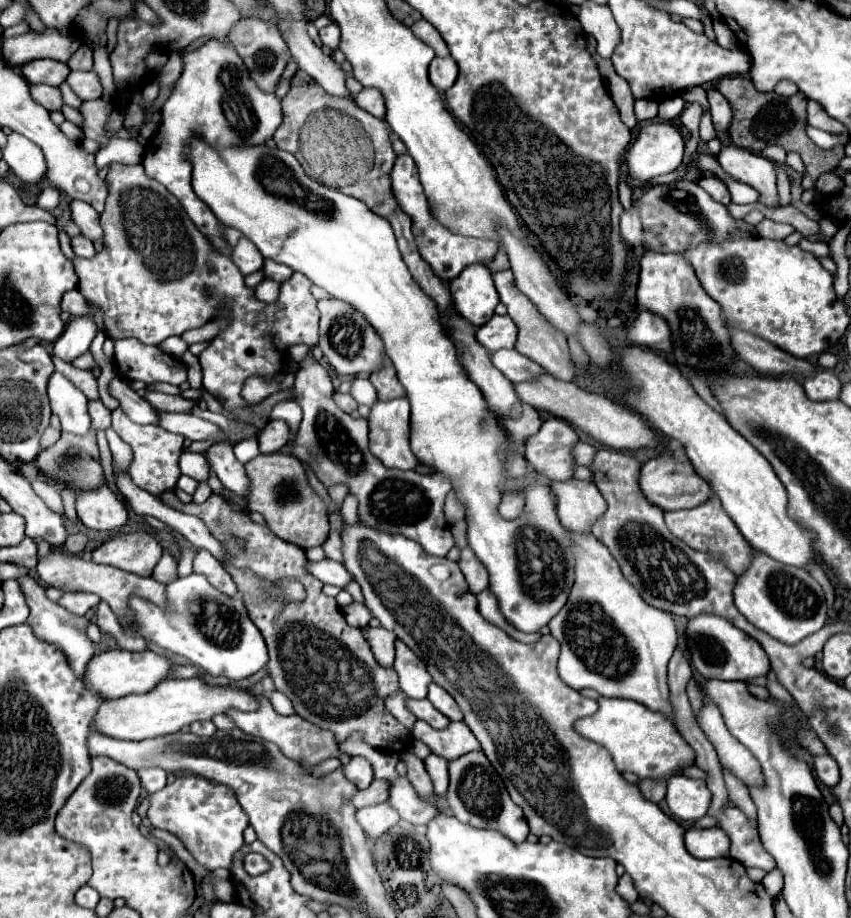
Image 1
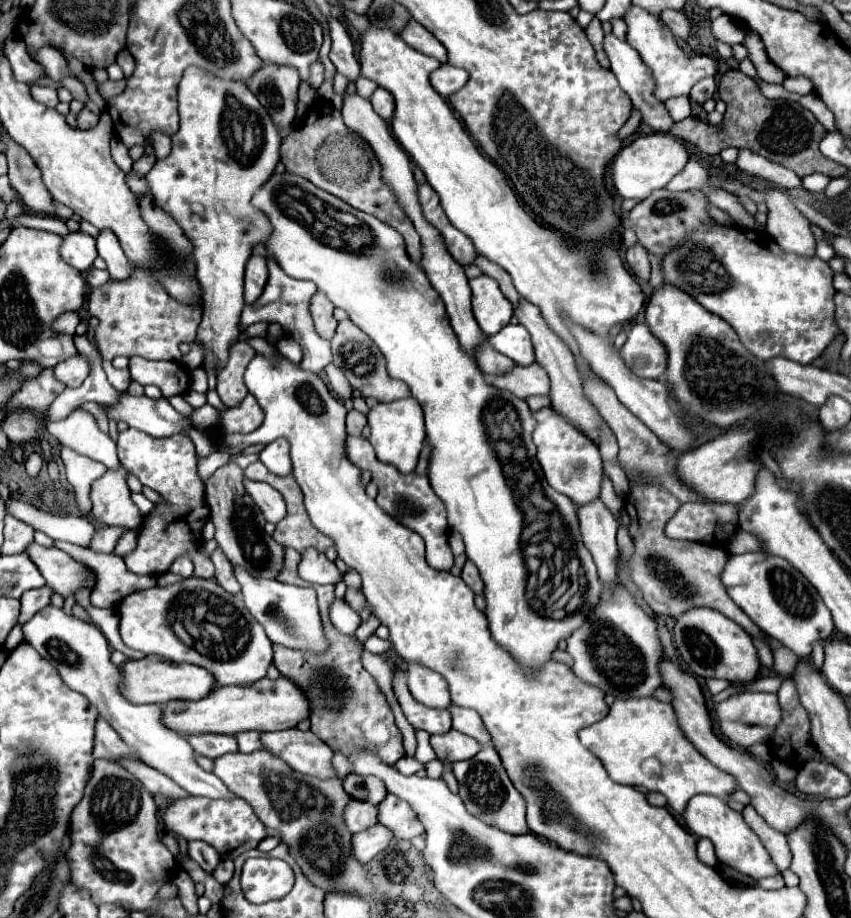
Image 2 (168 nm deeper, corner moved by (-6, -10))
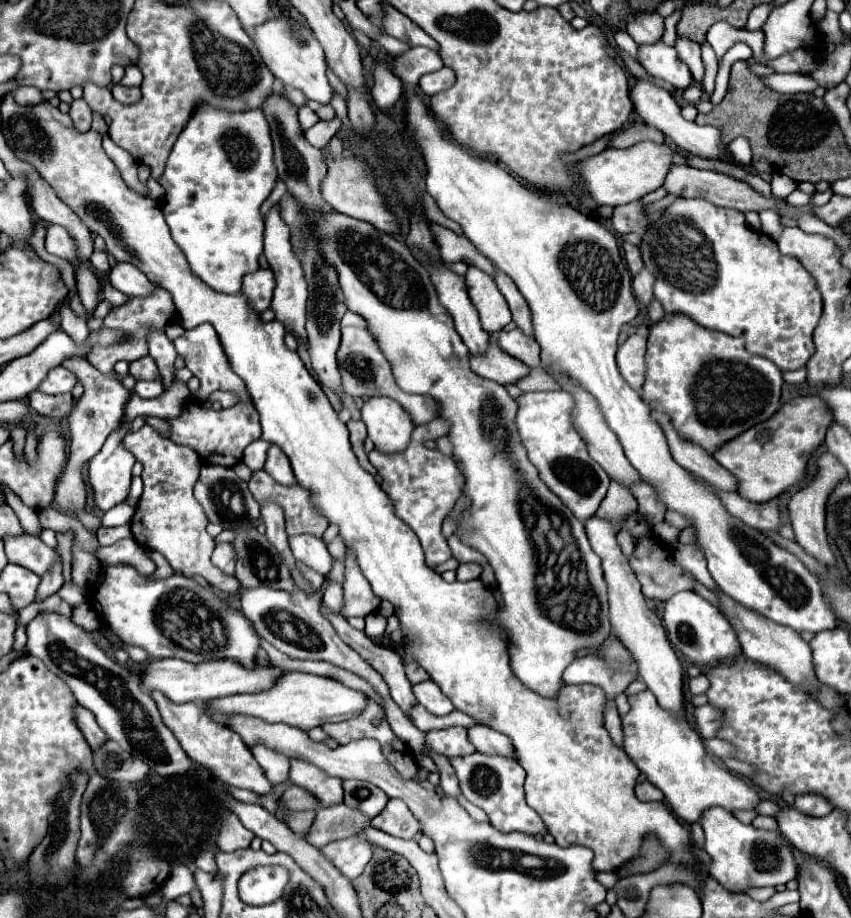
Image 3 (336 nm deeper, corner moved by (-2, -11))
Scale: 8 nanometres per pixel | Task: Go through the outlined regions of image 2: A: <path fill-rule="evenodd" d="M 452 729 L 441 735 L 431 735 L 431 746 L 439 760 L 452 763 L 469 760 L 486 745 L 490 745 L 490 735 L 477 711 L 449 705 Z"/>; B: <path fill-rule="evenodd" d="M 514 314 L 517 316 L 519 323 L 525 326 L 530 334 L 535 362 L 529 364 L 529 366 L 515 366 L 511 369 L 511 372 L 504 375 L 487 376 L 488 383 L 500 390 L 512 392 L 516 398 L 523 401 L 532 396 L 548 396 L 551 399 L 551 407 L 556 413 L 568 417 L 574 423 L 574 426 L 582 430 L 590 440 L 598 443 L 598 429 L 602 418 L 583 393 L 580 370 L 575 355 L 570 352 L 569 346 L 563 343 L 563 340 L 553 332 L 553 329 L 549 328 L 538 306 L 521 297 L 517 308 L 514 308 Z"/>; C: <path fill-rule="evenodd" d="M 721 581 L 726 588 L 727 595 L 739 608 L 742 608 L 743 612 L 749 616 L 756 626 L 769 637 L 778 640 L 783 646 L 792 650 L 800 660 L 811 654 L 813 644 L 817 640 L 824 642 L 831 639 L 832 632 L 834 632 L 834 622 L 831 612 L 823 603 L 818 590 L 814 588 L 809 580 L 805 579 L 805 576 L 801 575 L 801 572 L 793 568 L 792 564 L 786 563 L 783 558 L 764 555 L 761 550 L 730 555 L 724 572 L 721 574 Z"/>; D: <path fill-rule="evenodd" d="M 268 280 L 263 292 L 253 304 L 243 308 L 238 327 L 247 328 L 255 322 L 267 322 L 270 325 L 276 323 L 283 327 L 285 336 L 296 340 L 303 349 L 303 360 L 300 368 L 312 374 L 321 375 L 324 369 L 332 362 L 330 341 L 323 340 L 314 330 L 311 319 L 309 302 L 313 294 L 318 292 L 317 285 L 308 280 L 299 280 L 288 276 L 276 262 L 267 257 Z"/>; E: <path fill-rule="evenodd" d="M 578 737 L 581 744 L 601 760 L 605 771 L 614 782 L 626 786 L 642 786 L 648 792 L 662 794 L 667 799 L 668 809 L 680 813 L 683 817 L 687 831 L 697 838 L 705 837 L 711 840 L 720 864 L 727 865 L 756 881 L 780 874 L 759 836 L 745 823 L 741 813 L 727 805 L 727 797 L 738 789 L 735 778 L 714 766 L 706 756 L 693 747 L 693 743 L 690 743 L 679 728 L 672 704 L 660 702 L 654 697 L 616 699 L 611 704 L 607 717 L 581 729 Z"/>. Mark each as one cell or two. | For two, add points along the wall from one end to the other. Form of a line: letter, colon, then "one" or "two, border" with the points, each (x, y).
A: two, border (452, 729), (472, 736), (484, 746)
B: two, border (535, 362), (546, 371), (549, 380), (548, 396)
C: one
D: one
E: two, border (725, 799), (708, 793), (697, 793), (686, 803), (682, 813)

